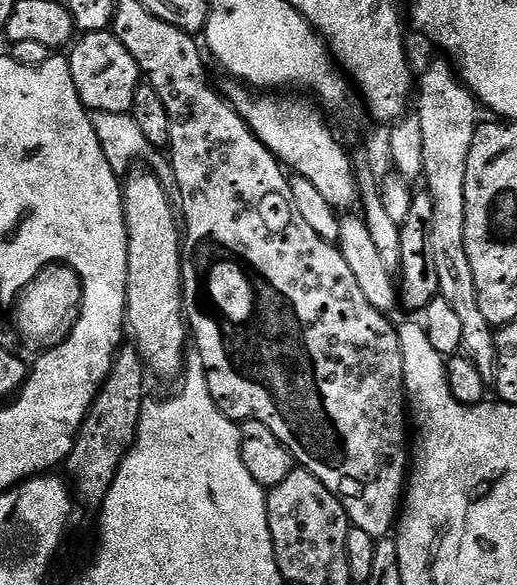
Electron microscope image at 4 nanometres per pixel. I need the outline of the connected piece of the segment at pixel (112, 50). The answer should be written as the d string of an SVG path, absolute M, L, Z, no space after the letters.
M84 32L74 42L70 50L72 53L69 53L71 82L77 87L77 95L88 111L130 113L133 107L133 95L137 95L137 87L141 83L139 65L133 59L133 55L125 51L125 47L115 37L114 32L91 32Z

